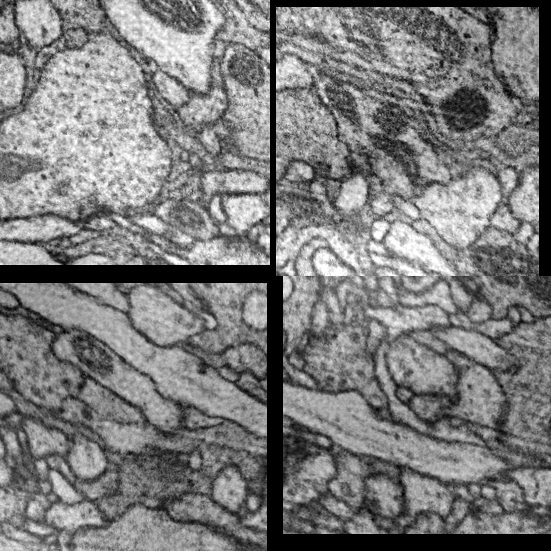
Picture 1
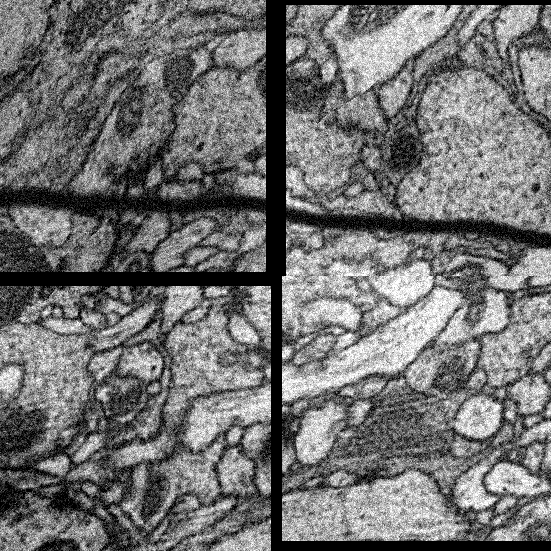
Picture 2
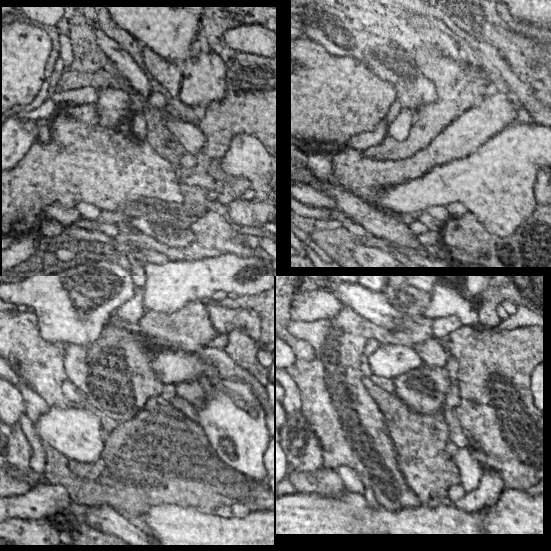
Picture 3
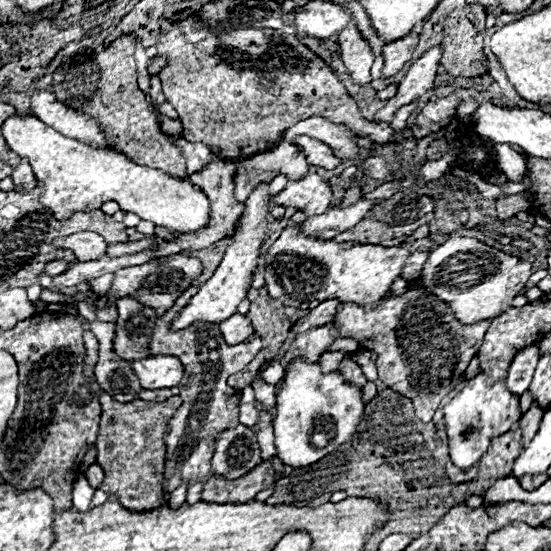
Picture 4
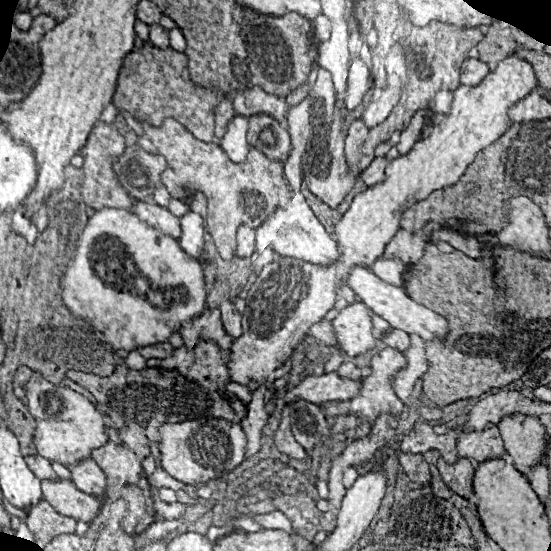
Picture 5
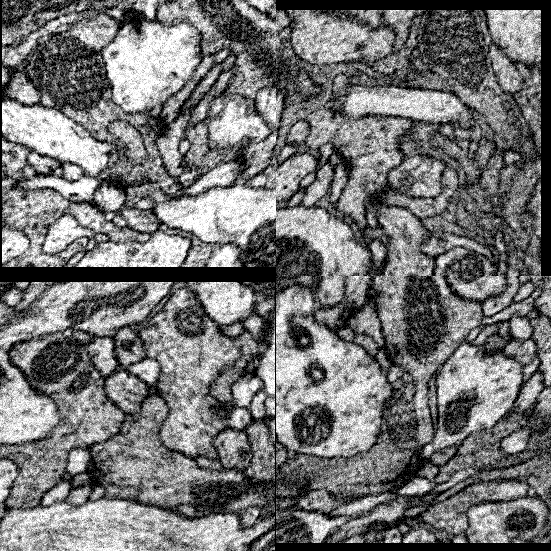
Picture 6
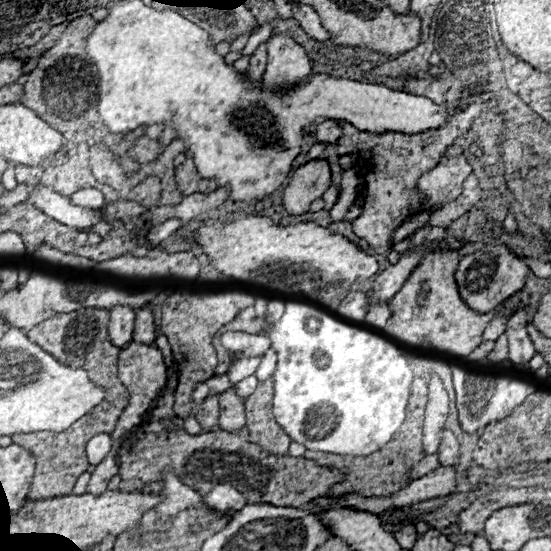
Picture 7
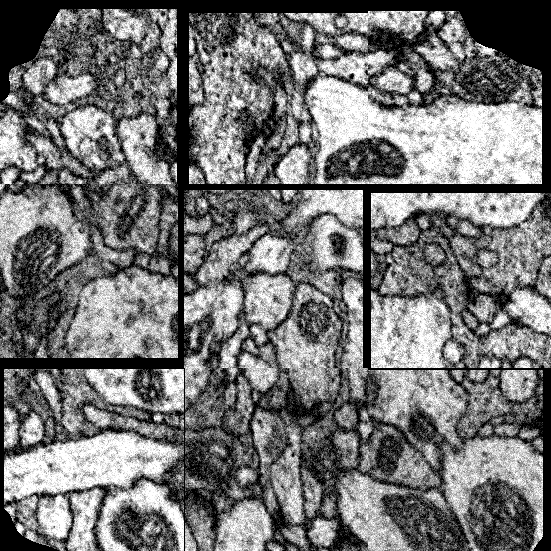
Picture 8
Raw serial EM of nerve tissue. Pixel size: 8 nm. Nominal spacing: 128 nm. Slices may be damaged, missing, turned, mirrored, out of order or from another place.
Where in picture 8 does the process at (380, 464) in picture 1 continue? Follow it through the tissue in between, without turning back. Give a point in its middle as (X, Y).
(305, 343)

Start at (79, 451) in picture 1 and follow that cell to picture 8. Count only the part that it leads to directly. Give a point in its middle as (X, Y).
(31, 236)

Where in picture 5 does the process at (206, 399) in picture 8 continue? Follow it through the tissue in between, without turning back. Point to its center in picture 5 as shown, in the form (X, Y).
(99, 190)

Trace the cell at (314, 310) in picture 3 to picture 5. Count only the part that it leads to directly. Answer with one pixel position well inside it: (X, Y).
(245, 238)

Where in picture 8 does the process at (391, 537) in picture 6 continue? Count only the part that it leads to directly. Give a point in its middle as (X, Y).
(31, 434)

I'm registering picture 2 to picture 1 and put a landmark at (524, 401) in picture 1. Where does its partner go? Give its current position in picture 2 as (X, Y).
(49, 395)

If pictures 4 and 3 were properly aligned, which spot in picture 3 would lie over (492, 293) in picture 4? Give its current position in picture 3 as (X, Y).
(57, 299)

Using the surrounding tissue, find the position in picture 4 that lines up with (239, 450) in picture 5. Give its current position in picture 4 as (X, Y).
(474, 240)

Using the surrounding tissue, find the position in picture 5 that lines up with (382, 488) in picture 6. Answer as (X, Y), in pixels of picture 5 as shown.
(8, 301)

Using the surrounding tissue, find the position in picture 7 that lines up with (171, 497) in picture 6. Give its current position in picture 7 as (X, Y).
(165, 471)

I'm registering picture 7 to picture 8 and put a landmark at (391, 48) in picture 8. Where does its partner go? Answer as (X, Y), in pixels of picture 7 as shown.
(292, 8)

